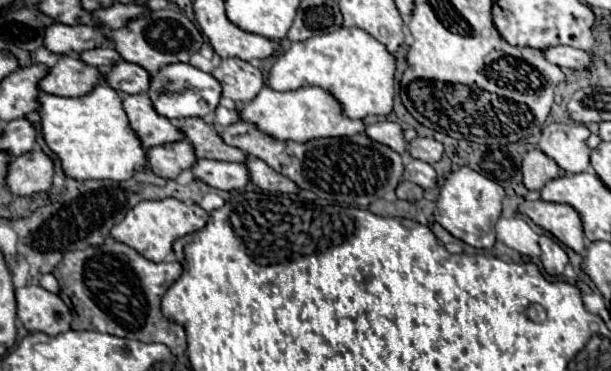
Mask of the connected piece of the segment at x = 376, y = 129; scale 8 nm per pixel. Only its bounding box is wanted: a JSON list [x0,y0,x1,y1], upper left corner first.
[365,121,409,159]

